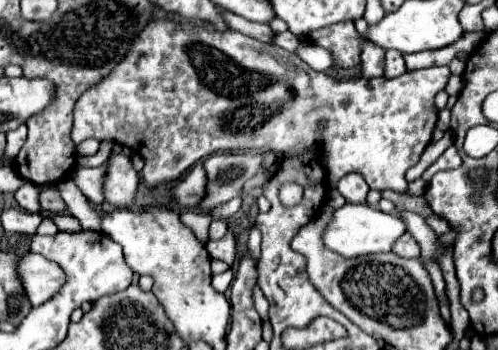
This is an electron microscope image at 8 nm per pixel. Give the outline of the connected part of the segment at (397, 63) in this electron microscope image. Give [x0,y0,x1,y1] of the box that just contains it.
[384,49,406,79]

